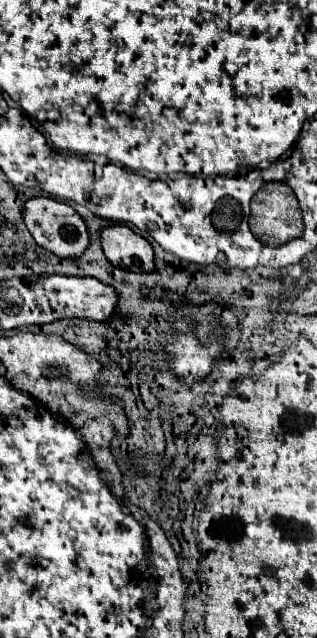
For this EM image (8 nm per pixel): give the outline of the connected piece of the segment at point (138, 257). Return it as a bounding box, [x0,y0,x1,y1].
[101,225,153,273]

